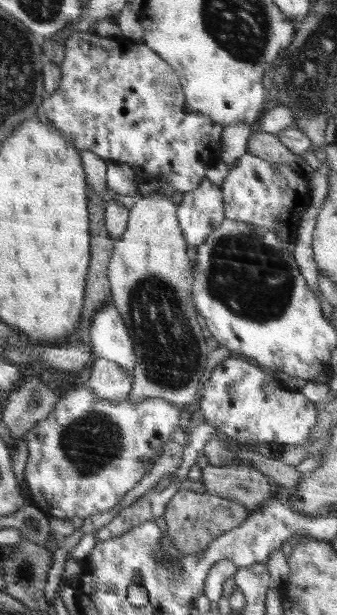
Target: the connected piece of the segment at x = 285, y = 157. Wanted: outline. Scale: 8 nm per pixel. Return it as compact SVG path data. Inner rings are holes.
M252 132L247 153L256 154L257 157L274 164L290 165L295 167L296 172L306 173L306 176L312 177L314 173L314 170L307 165L305 157L294 154L274 133Z

